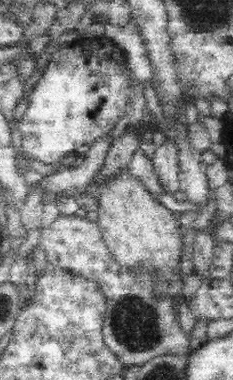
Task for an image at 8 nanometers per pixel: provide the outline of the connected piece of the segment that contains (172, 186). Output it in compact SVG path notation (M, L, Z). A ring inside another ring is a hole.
M164 142L158 146L151 161L160 193L165 196L175 196L181 188L172 144Z

